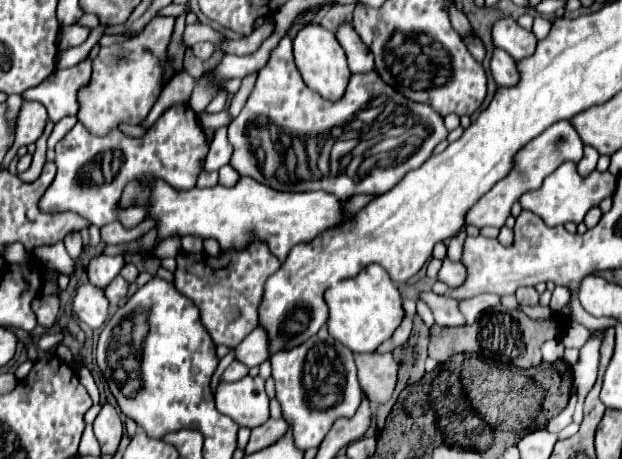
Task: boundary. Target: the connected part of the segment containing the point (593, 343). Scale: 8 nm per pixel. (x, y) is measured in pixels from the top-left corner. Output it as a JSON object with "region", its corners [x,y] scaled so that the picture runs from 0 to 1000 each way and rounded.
{"region":[[[971,717],[949,721],[945,743],[932,756],[929,791],[920,800],[920,834],[928,850],[929,876],[921,902],[921,919],[932,924],[937,913],[937,880],[942,856],[952,847],[958,830],[961,808],[961,782],[965,782],[965,752],[971,739]]]}

